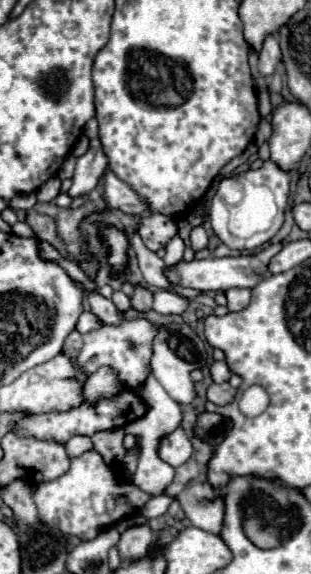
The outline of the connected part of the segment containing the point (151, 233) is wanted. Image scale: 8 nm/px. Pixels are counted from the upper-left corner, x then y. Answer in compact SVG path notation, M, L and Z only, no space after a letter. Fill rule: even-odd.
M149 214L142 217L138 232L145 246L157 252L178 233L178 225L176 220L163 214Z

